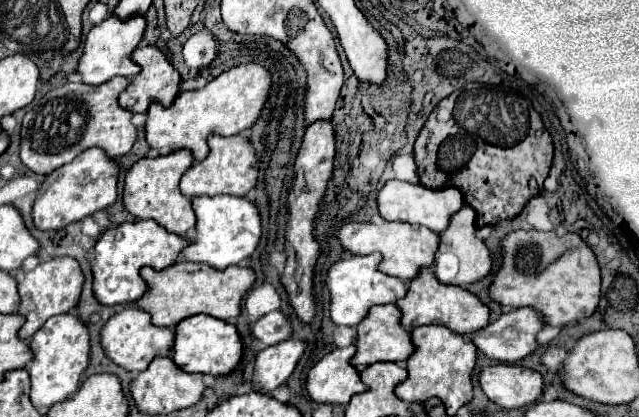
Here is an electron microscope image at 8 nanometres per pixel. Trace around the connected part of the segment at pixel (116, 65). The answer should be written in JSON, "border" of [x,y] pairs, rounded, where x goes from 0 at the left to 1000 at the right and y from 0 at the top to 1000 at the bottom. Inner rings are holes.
{"border":[[[183,38],[164,43],[158,58],[149,58],[142,77],[136,82],[130,134],[124,144],[121,168],[130,177],[130,197],[142,206],[155,206],[177,182],[196,182],[196,187],[211,187],[218,177],[218,153],[205,149],[208,120],[218,110],[224,82],[230,67],[230,48],[224,38],[211,38],[202,48],[189,48]]]}

